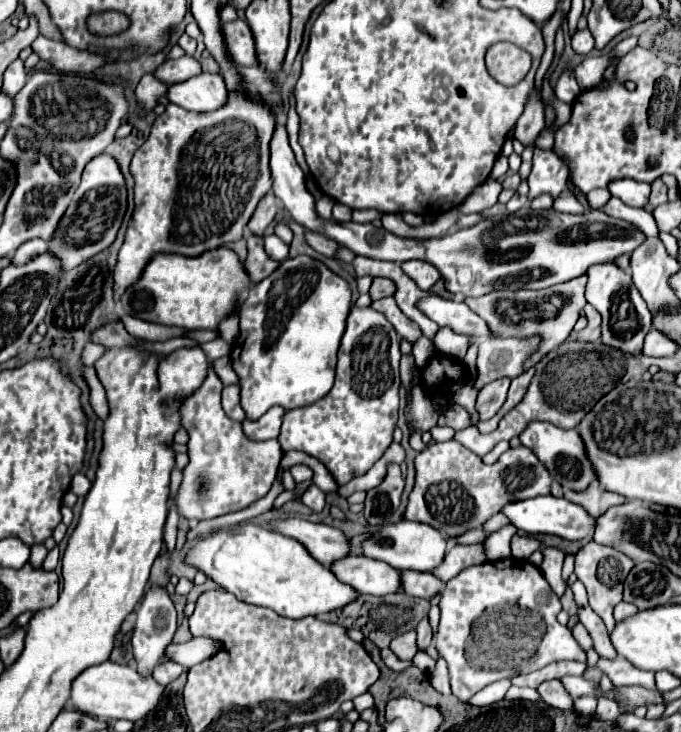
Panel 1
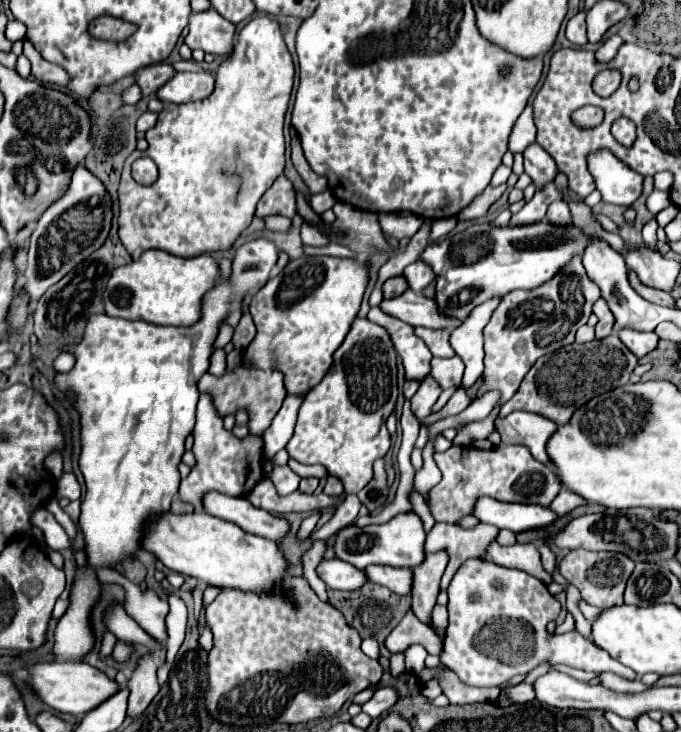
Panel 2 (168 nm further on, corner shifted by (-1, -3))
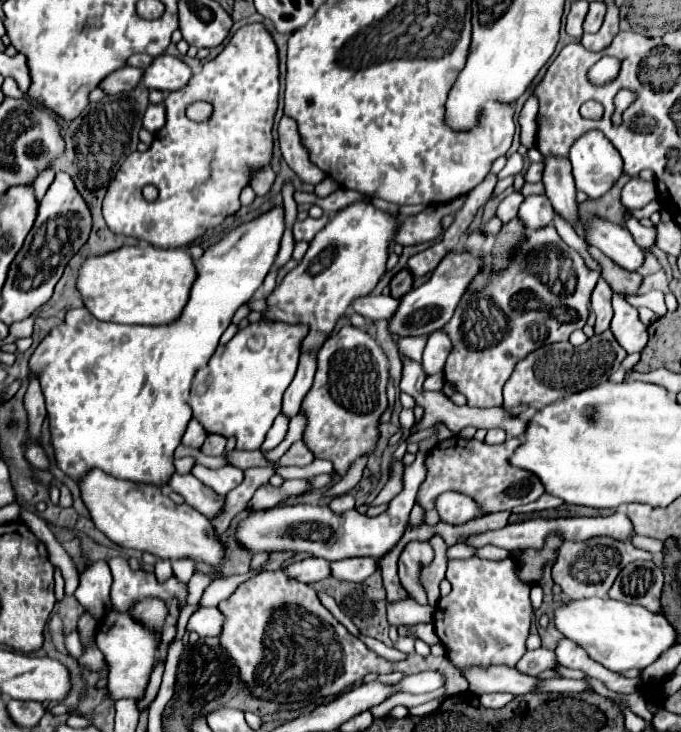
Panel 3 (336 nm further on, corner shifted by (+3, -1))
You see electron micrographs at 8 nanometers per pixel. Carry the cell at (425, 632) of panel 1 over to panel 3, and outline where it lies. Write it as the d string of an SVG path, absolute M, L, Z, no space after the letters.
M411 541L399 555L399 579L407 593L419 603L425 605L427 597L423 595L423 587L419 587L419 565L427 565L433 559L433 547L425 541Z

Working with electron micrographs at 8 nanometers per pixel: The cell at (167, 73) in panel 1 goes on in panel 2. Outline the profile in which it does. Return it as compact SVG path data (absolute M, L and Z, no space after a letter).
M169 63L149 65L137 71L137 83L143 89L143 95L153 95L159 87L163 87L177 71Z

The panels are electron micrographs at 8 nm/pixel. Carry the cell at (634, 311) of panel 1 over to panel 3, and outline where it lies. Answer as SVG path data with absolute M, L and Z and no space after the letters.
M545 157L543 159L543 183L545 195L549 197L553 209L561 213L569 223L579 221L577 201L575 201L575 183L571 175L571 163L567 157Z

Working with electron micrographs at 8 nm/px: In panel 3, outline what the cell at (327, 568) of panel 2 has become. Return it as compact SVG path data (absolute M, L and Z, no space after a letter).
M309 557L309 559L287 565L283 571L291 579L299 579L301 583L313 583L313 581L329 577L329 561L319 557Z

